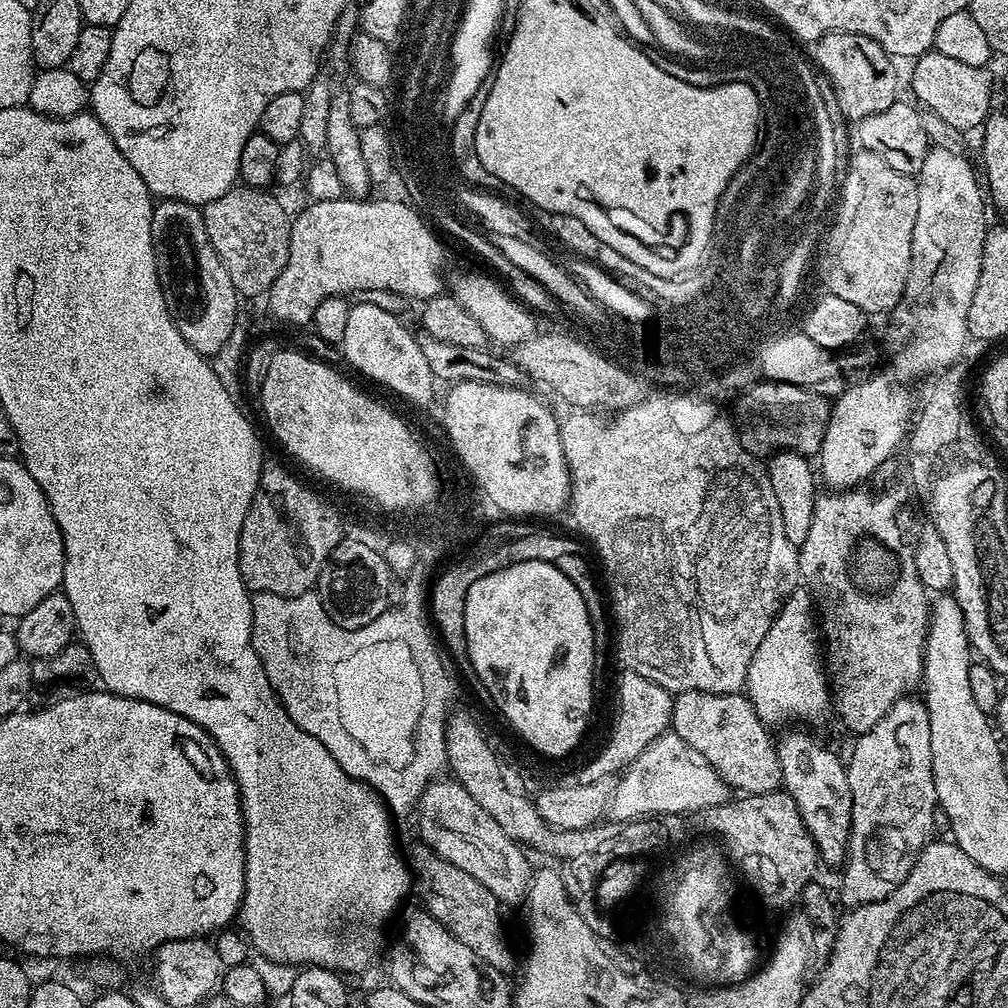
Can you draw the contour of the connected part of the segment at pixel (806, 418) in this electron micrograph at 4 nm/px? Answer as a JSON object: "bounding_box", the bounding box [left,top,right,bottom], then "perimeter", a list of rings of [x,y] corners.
{"bounding_box":[734,384,830,458],"perimeter":[[[753,384],[734,404],[734,420],[738,425],[741,446],[757,458],[767,457],[777,450],[799,452],[800,455],[809,458],[815,457],[820,451],[830,411],[830,400],[819,394],[819,391],[811,387],[794,384]]]}

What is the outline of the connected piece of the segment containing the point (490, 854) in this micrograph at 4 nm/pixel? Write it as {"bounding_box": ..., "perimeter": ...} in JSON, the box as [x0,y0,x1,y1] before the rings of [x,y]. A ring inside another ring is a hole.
{"bounding_box":[420,778,534,905],"perimeter":[[[437,778],[420,793],[420,832],[423,843],[446,862],[453,863],[478,879],[494,894],[501,905],[516,904],[525,899],[534,875],[523,847],[506,836],[490,814],[453,778]]]}

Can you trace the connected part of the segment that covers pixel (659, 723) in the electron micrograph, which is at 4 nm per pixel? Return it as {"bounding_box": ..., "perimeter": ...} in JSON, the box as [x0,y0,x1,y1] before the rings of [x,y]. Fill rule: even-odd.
{"bounding_box":[578,670,673,784],"perimeter":[[[624,670],[621,673],[616,680],[616,692],[620,695],[620,705],[616,708],[612,737],[609,738],[608,745],[581,770],[578,776],[581,784],[606,780],[623,773],[636,761],[638,754],[642,754],[642,750],[650,746],[650,742],[657,740],[663,732],[669,731],[672,722],[673,693],[658,686],[658,682],[650,682],[650,678],[642,678],[642,674],[637,672]]]}

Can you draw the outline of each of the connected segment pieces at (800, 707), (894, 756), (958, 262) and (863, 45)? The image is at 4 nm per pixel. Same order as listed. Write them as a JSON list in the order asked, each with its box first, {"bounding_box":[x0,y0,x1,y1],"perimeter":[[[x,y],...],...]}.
[{"bounding_box":[745,586,831,726],"perimeter":[[[798,586],[784,600],[747,670],[745,691],[766,726],[788,720],[816,720],[831,707],[831,693],[822,655],[820,631],[812,596]]]},{"bounding_box":[840,694,937,906],"perimeter":[[[909,694],[901,696],[890,706],[890,710],[874,725],[869,732],[859,733],[856,745],[854,746],[854,758],[851,759],[848,769],[848,781],[850,782],[850,794],[852,795],[852,825],[848,835],[848,854],[844,858],[840,876],[840,900],[844,906],[859,906],[862,904],[873,904],[879,900],[885,900],[887,896],[907,878],[910,870],[914,866],[916,857],[924,849],[924,845],[933,839],[934,810],[937,806],[936,791],[934,790],[934,770],[932,769],[932,755],[930,754],[930,718],[928,717],[928,707],[923,699]]]},{"bounding_box":[887,146,986,381],"perimeter":[[[952,146],[929,147],[920,171],[915,177],[918,190],[918,219],[914,221],[910,270],[904,283],[902,298],[887,317],[888,340],[892,343],[893,370],[891,371],[901,381],[912,380],[923,372],[936,374],[941,369],[948,368],[951,366],[949,361],[960,352],[961,340],[968,337],[967,315],[982,265],[983,238],[986,229],[985,193],[982,191],[977,173],[976,176],[972,173],[971,164],[954,149]]]},{"bounding_box":[811,32,897,121],"perimeter":[[[827,32],[824,37],[815,41],[811,48],[811,59],[820,72],[824,71],[823,79],[832,84],[840,115],[845,121],[861,120],[897,103],[896,68],[892,65],[895,63],[893,57],[889,56],[886,50],[882,50],[882,46],[878,46],[878,42],[853,32]]]}]

